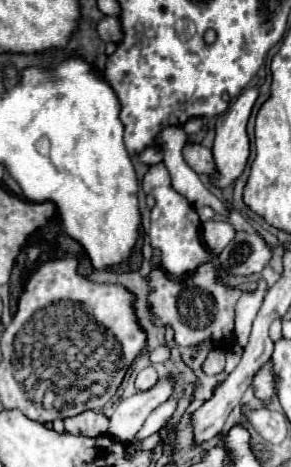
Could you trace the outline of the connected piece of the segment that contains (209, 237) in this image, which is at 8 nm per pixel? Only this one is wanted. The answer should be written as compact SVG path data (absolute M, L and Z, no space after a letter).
M208 220L202 224L202 240L204 240L204 246L216 256L224 250L224 246L228 246L228 242L234 238L236 230L232 224L228 222L214 222L214 220Z

